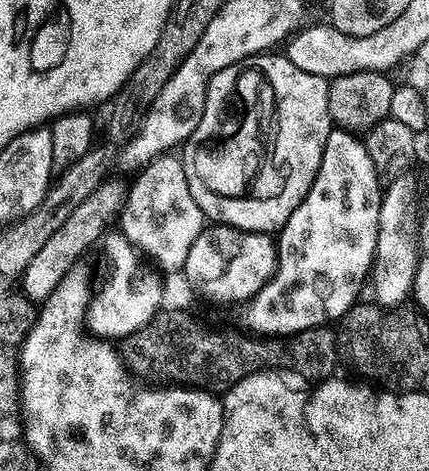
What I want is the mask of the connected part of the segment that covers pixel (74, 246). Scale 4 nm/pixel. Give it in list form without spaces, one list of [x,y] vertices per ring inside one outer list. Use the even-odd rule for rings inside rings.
[[[97,192],[85,199],[83,203],[78,204],[73,214],[69,216],[65,224],[49,237],[49,240],[42,245],[37,256],[33,258],[25,268],[21,284],[23,284],[22,297],[31,304],[41,304],[61,284],[61,280],[70,272],[76,269],[79,257],[90,248],[91,245],[98,243],[102,239],[107,226],[110,222],[116,221],[117,215],[121,210],[120,195]],[[107,226],[107,227],[106,227]]]

